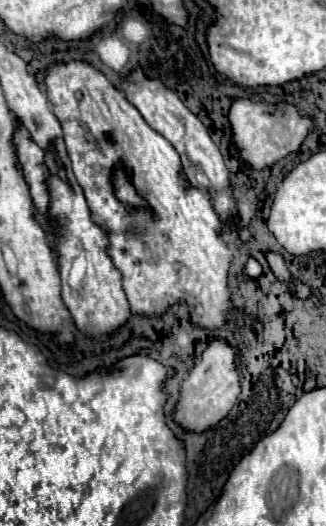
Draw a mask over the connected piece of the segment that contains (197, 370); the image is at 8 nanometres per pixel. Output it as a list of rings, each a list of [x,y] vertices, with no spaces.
[[[212,341],[208,345],[208,349],[202,353],[202,359],[194,365],[194,369],[190,371],[188,379],[182,383],[182,389],[180,389],[180,397],[178,397],[178,403],[174,407],[174,423],[182,427],[182,431],[194,431],[194,433],[204,433],[206,429],[210,429],[212,425],[218,425],[228,413],[230,409],[234,407],[236,403],[236,397],[240,393],[240,377],[238,373],[234,371],[234,349],[228,347],[226,343],[222,341]]]

